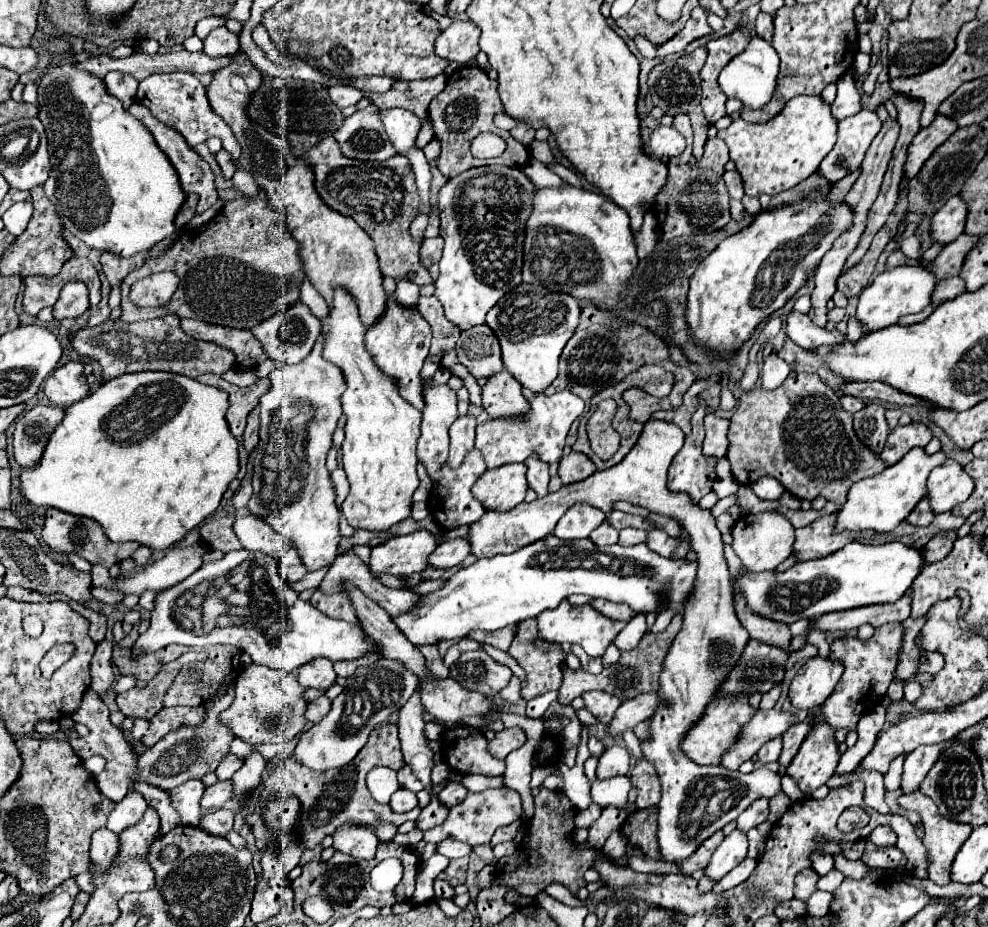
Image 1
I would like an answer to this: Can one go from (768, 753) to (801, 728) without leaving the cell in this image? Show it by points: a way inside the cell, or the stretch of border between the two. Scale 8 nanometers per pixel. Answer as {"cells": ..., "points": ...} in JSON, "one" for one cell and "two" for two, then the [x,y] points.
{"cells":"two","points":[[775,765],[778,761],[778,758],[780,758],[780,754],[782,754],[782,737]]}

